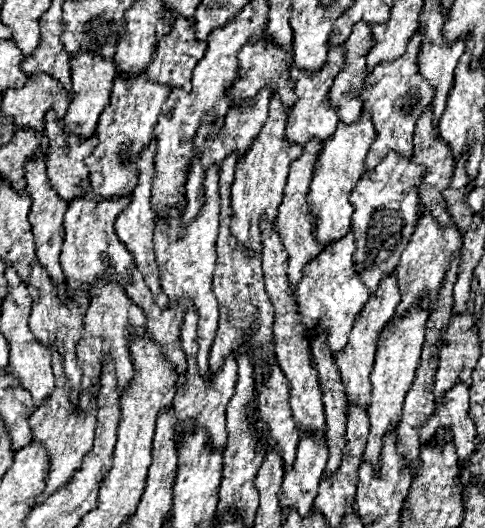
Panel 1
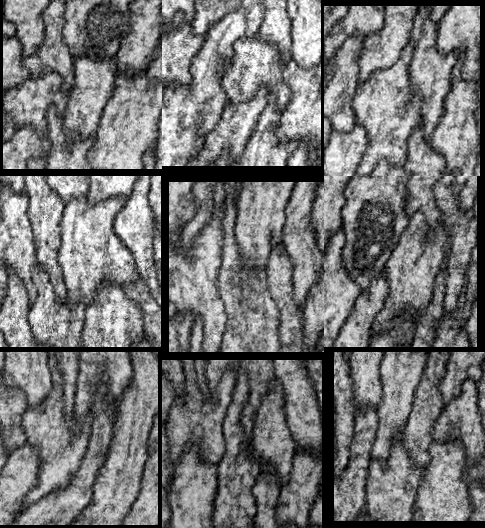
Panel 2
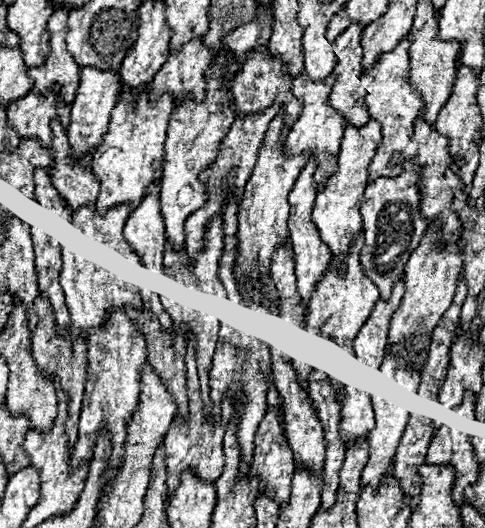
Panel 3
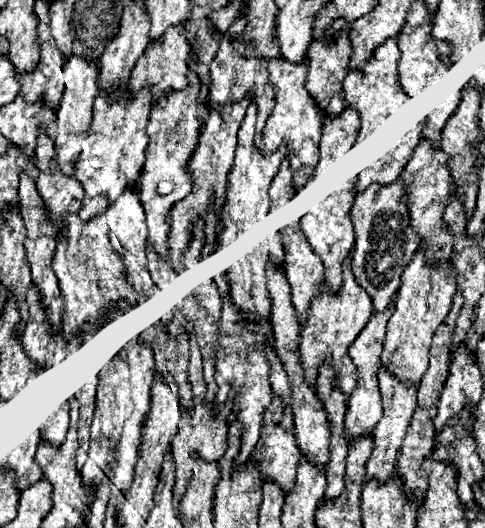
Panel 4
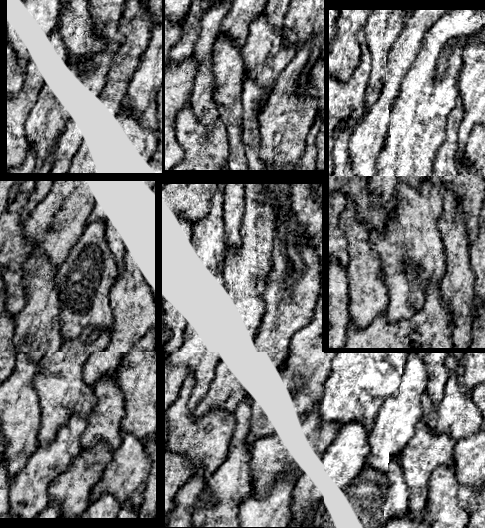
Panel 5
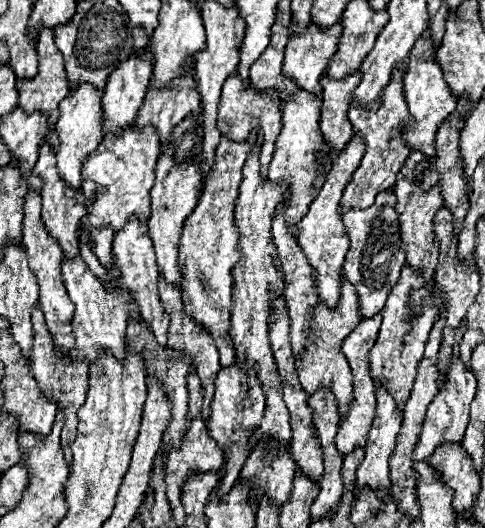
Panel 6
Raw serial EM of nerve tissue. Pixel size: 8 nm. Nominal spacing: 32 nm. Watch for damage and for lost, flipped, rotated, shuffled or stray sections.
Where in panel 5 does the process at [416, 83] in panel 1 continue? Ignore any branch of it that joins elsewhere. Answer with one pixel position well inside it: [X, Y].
[62, 391]

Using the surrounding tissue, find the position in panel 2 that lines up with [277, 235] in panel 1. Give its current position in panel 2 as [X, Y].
[284, 241]

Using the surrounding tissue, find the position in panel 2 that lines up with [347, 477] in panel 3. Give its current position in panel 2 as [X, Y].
[356, 454]

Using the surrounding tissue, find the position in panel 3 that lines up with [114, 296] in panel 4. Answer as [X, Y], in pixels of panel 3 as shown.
[120, 309]

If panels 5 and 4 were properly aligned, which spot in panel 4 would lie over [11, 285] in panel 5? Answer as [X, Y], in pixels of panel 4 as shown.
[457, 234]

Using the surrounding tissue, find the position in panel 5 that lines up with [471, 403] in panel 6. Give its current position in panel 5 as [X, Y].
[34, 103]

